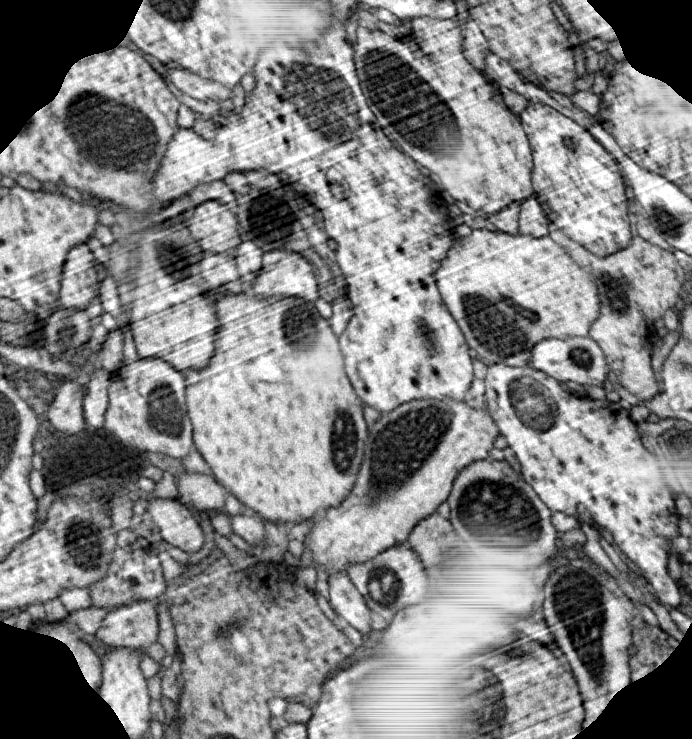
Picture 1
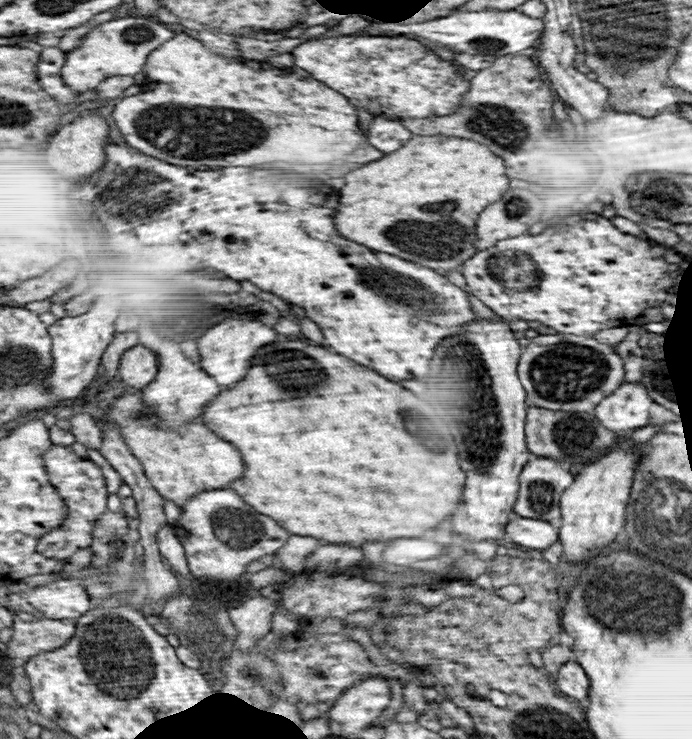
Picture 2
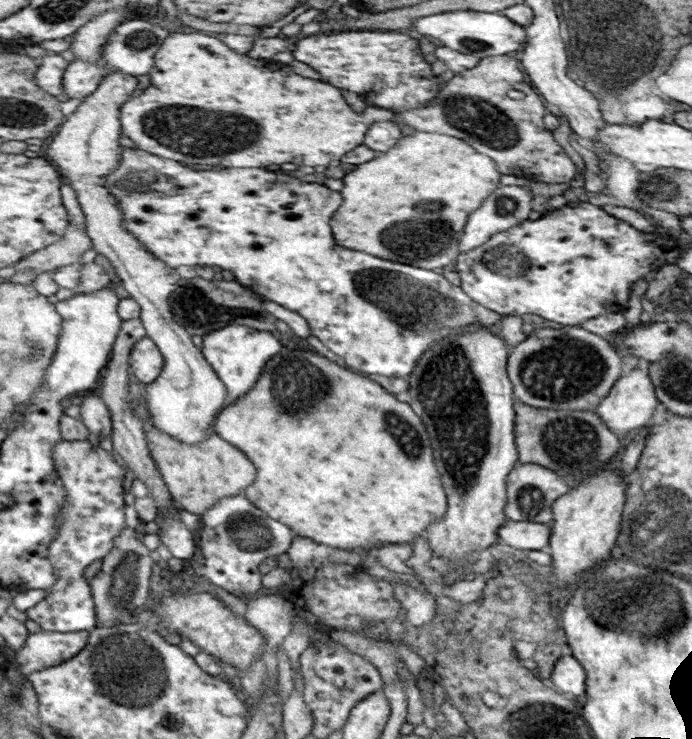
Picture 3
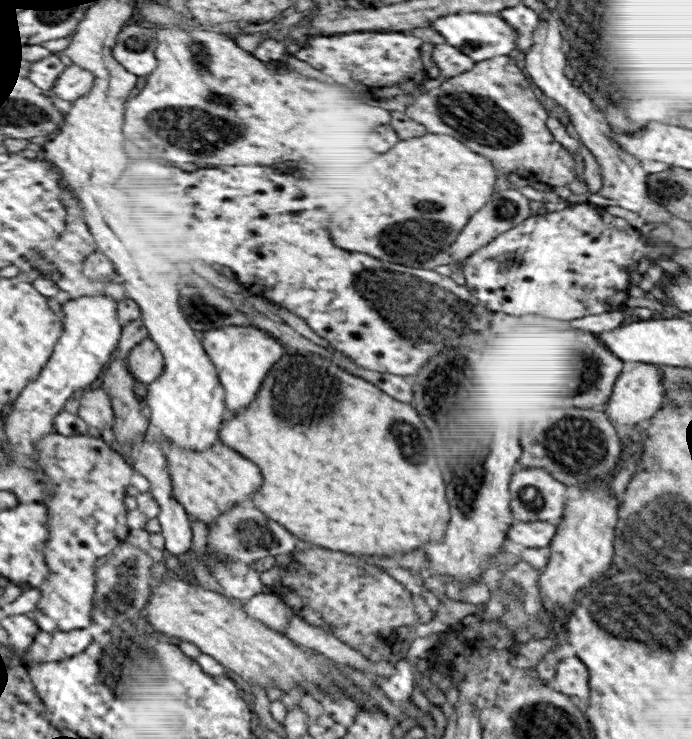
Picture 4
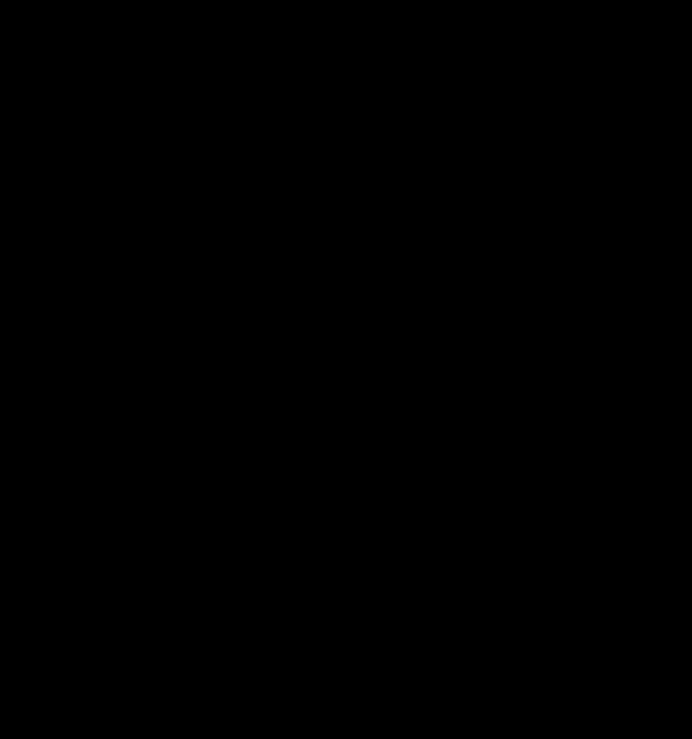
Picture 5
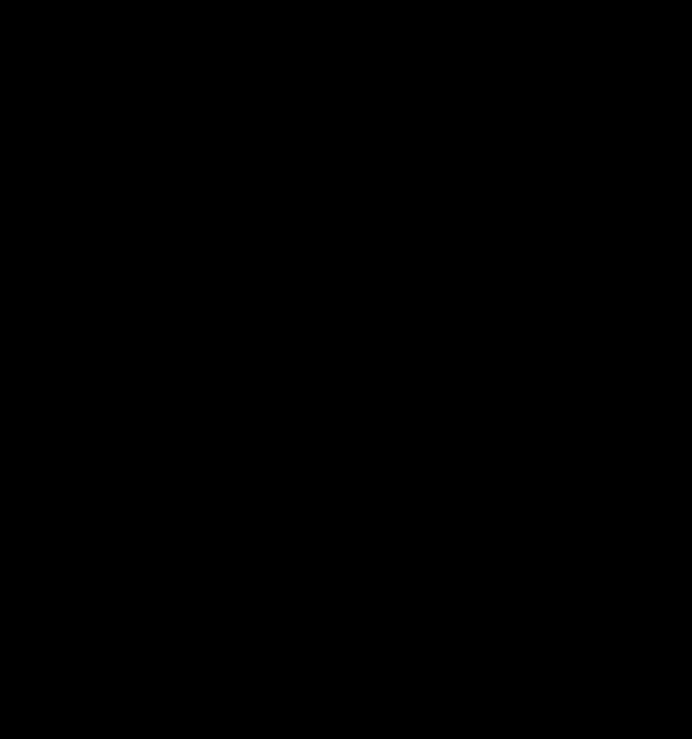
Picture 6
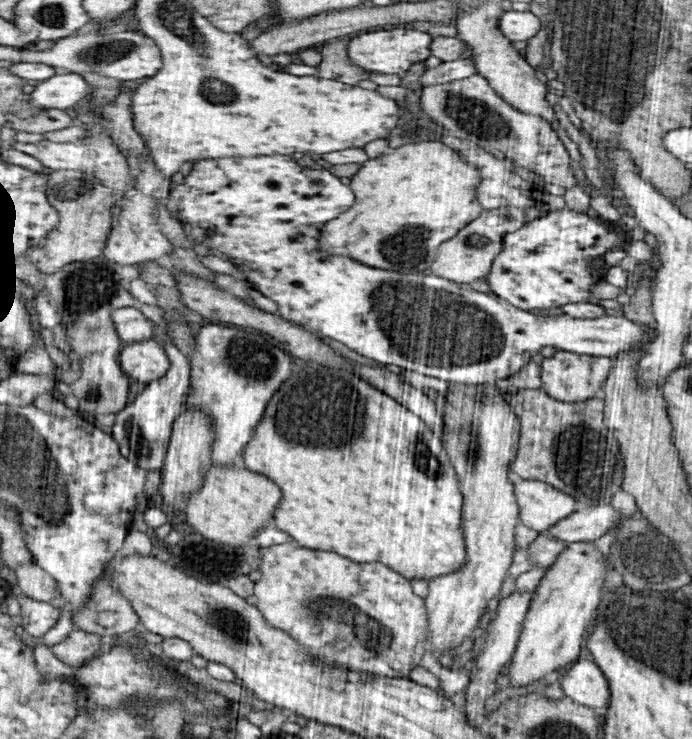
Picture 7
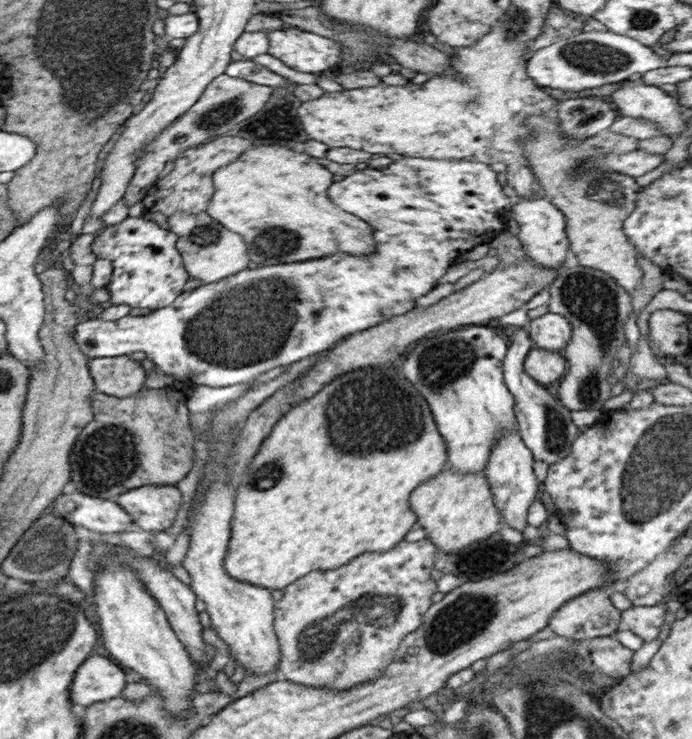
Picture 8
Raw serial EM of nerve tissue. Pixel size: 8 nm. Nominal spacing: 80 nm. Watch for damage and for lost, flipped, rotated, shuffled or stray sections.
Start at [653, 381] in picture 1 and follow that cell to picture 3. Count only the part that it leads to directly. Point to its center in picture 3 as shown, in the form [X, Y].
[491, 107]

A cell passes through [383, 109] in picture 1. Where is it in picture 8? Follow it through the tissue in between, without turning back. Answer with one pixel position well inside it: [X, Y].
[479, 115]

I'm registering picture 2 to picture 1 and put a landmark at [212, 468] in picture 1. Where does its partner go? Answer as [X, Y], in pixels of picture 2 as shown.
[321, 533]

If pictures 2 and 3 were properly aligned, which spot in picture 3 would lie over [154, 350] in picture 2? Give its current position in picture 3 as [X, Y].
[162, 344]

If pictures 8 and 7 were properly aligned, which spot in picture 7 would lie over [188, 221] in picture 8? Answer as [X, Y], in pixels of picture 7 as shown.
[496, 224]

